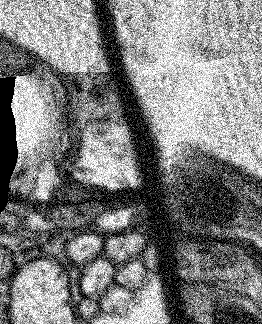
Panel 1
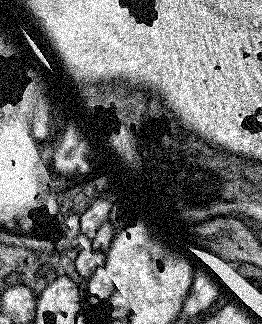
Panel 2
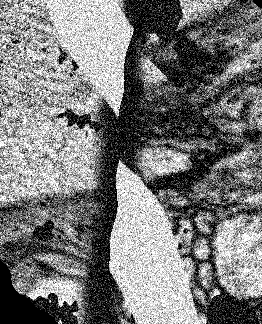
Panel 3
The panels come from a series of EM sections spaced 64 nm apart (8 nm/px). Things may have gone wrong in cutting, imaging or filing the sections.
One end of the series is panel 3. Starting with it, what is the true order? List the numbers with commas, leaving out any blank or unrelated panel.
3, 1, 2

